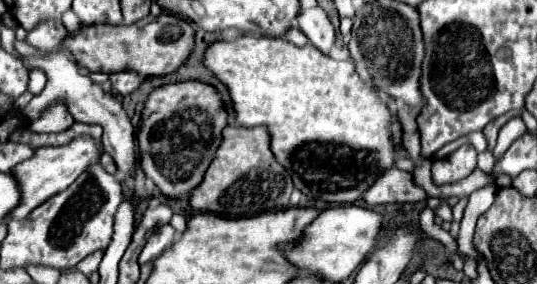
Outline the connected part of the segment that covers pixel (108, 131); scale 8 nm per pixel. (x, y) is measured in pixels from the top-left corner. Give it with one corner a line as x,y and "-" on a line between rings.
49,52
41,58
23,58
23,64
27,68
41,68
47,74
45,90
27,104
27,108
23,110
25,116
29,120
33,120
33,118
37,118
37,114
45,106
49,106
49,102
53,102
57,98
63,98
69,106
69,112
73,114
73,118
77,122
97,122
97,124
103,126
103,138
101,138
103,150
113,158
117,170
123,172
123,176
127,180
133,180
135,178
135,168
137,168
137,152
135,152
135,144
133,144
135,142
135,130
133,130
133,124
131,124
129,116
125,114
121,102
115,100
113,96
105,94
99,84
93,84
87,76
83,76
77,70
77,64
63,52

